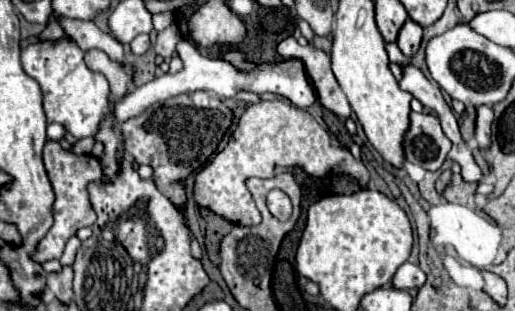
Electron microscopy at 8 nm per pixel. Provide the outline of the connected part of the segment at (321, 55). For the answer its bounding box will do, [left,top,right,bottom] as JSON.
[278,37,350,117]

